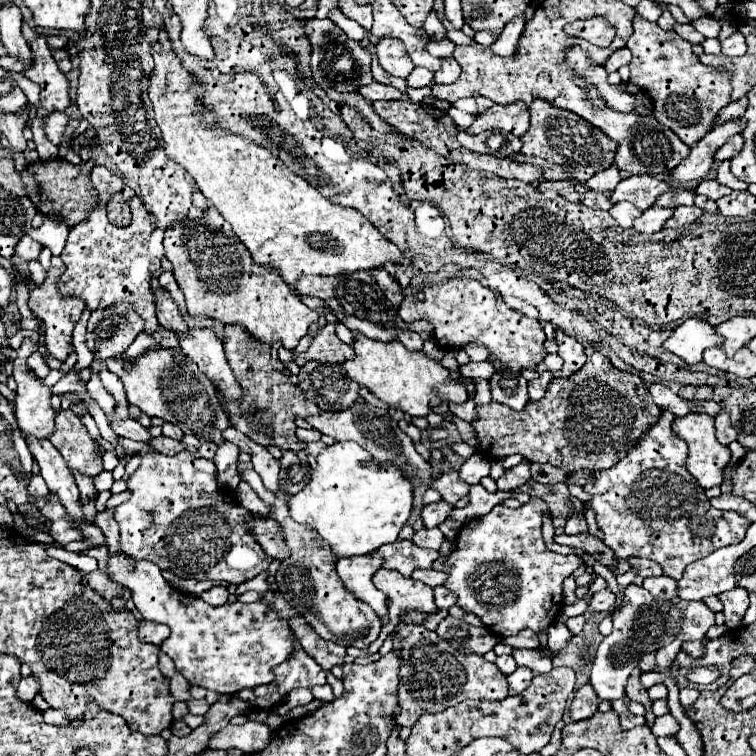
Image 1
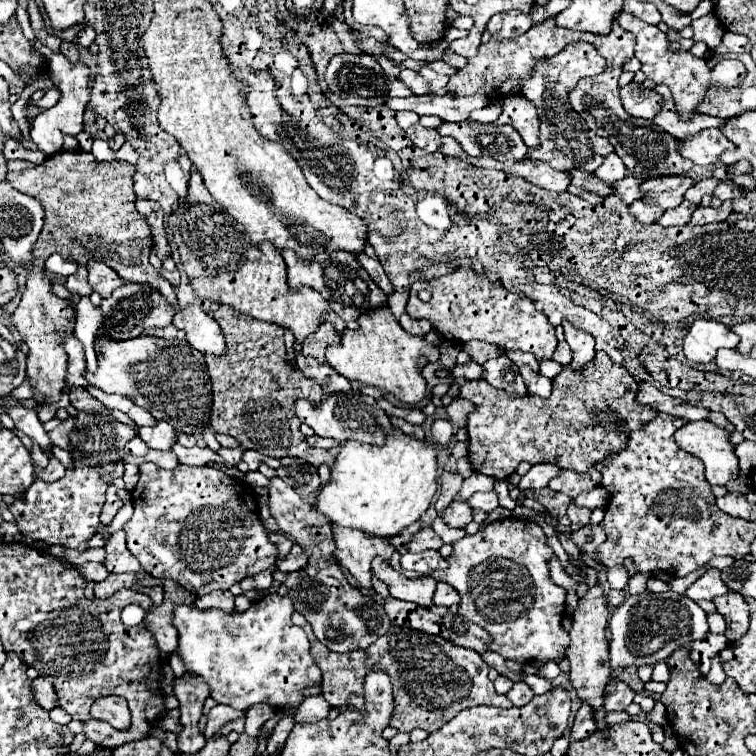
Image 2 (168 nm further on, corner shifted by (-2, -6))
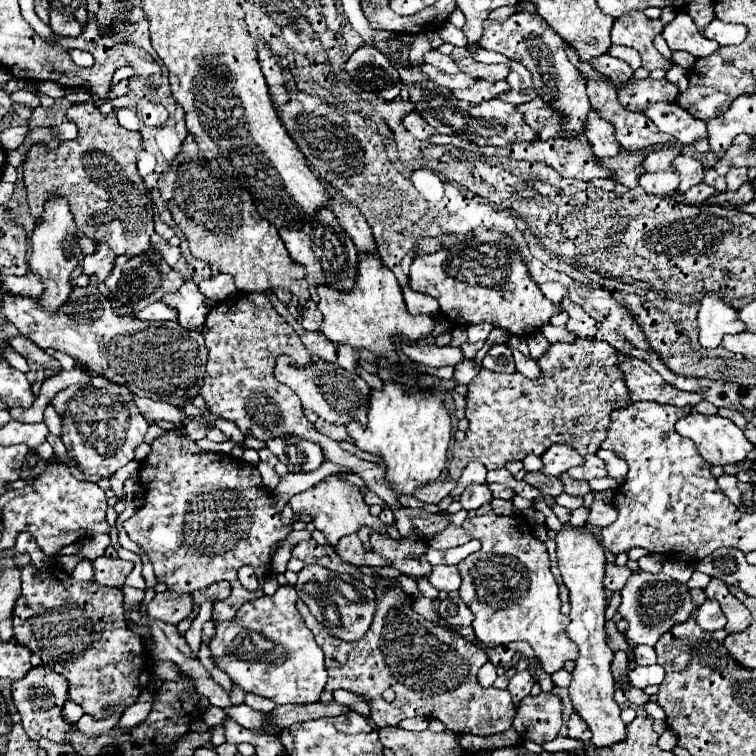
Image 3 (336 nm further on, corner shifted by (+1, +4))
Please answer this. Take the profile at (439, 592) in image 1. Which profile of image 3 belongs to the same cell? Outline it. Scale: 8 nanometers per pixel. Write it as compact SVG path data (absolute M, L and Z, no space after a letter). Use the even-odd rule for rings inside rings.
M437 565L433 567L433 573L429 575L429 583L437 589L437 591L457 591L461 585L461 575L457 571L457 567L451 565Z

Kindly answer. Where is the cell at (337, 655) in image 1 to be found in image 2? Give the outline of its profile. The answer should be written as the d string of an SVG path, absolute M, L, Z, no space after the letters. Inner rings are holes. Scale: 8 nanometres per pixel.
M294 613L292 621L300 625L312 645L312 657L316 665L322 669L322 697L332 707L344 707L350 695L364 695L364 677L370 671L384 671L392 681L392 697L394 711L390 719L390 727L398 731L412 731L416 727L432 733L438 731L444 723L456 717L466 707L476 705L492 705L492 707L512 707L506 695L498 695L494 683L488 679L490 667L484 659L472 651L448 643L442 637L426 635L408 627L390 627L386 635L376 639L372 647L366 651L350 651L350 653L334 653L326 645L322 645L314 633L310 623L302 613Z

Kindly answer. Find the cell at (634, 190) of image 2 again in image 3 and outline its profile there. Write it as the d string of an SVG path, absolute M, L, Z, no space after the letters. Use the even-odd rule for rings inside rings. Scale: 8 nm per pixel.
M663 147L659 151L651 151L641 167L645 169L645 173L655 173L655 171L663 171L663 169L669 169L671 167L671 161L679 155L679 151L675 147Z

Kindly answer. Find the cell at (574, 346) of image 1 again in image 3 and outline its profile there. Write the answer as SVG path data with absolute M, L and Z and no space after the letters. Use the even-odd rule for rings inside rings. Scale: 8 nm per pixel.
M563 299L561 301L561 307L563 311L569 313L569 321L567 321L567 329L571 329L571 333L575 333L577 337L587 337L587 339L593 339L597 329L601 327L599 321L591 319L581 307L577 307L575 303L571 303L569 299Z

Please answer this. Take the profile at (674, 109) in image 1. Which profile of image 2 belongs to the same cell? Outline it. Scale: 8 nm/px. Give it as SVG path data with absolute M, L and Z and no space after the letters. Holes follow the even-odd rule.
M622 11L618 15L618 25L622 29L630 31L636 37L634 57L640 59L642 71L646 73L646 77L656 81L656 83L664 83L664 85L668 85L672 89L676 109L678 109L682 119L690 119L690 115L696 111L696 103L700 103L700 99L704 99L704 95L706 95L708 87L712 87L712 83L736 85L736 83L742 83L742 79L746 75L746 67L736 59L724 59L714 69L710 69L704 59L698 59L698 57L690 55L688 51L670 53L666 33L662 33L656 25L648 25L642 19L638 19L638 17L634 17L634 15L626 13L626 11Z

